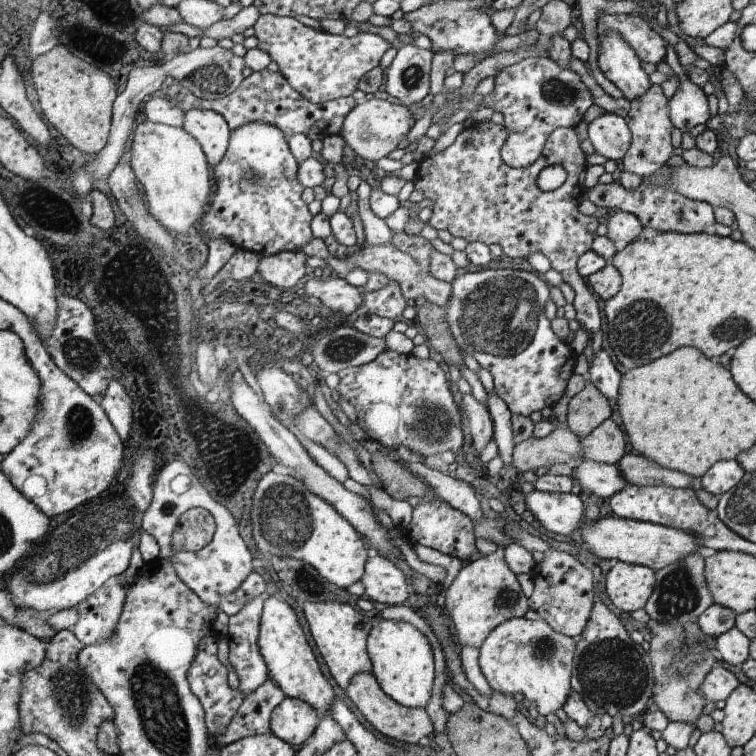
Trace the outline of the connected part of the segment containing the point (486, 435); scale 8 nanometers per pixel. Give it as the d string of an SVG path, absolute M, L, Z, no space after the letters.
M465 393L462 400L474 448L480 453L493 434L492 417L487 406L476 400L472 394Z

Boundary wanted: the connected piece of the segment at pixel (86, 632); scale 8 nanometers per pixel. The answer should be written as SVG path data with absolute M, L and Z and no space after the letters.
M121 576L110 578L77 605L79 619L72 630L85 646L102 643L115 635L127 595L120 582L125 582Z

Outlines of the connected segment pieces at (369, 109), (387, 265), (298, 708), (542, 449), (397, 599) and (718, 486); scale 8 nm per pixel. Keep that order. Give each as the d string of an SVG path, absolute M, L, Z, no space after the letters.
M372 98L356 106L346 115L341 128L341 135L345 144L354 150L355 154L364 160L377 161L384 158L397 148L406 138L410 128L415 123L410 109L401 104L394 104L387 99Z
M391 242L381 245L365 244L351 256L341 258L329 256L326 261L331 267L333 274L341 279L345 279L348 276L348 272L352 272L354 268L358 267L368 273L382 272L390 281L397 282L401 286L401 293L405 295L405 299L408 302L413 304L426 300L446 310L453 291L451 283L434 278L427 269L421 268L412 256L402 252Z
M286 697L271 714L270 732L292 746L302 746L317 730L318 714L309 703Z
M562 424L544 438L530 437L513 448L512 464L519 473L540 466L566 462L572 467L583 460L581 439Z
M374 554L367 562L367 573L361 578L365 586L365 604L370 606L402 605L408 596L405 574L388 557Z
M736 459L715 462L702 476L702 486L717 497L736 486L746 474Z

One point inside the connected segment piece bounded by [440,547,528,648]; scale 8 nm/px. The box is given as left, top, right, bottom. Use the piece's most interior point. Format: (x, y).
(485, 593)

